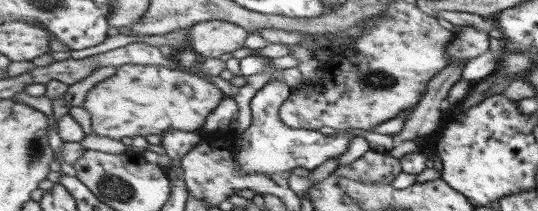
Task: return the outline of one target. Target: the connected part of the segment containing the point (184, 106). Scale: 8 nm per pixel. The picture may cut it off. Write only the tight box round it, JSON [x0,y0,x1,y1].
[84,64,227,140]

